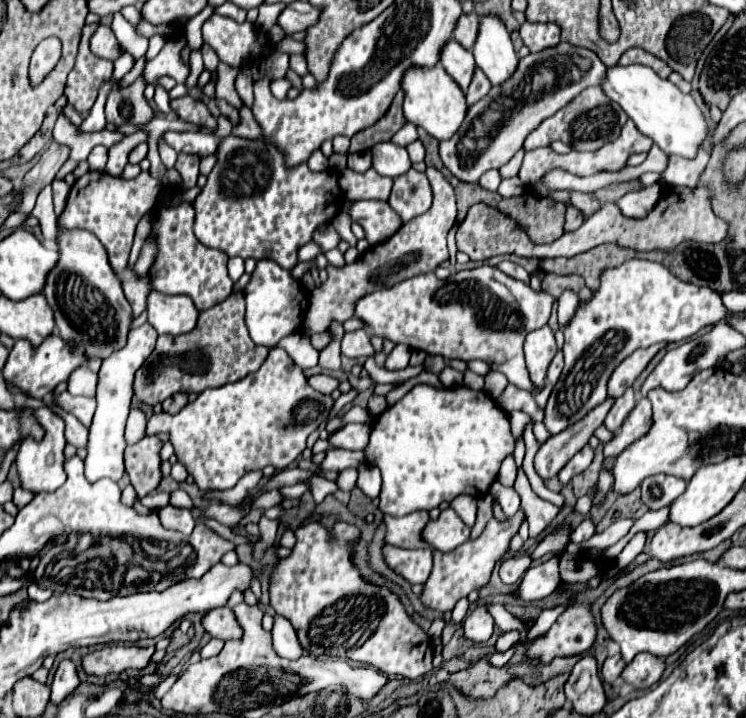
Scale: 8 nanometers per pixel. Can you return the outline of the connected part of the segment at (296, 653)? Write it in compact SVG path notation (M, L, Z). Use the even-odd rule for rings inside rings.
M275 615L271 635L273 635L273 649L277 651L277 655L285 659L299 659L303 655L303 649L297 643L295 629L283 615Z

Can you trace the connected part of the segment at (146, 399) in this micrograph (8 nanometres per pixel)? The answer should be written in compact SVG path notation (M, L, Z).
M237 291L223 303L217 303L217 307L203 311L193 331L185 335L159 335L155 351L135 375L135 395L147 405L163 401L165 411L177 413L189 401L187 393L201 393L209 387L235 383L249 371L257 371L267 353L269 349L255 345L249 339L245 325L245 297L241 291Z

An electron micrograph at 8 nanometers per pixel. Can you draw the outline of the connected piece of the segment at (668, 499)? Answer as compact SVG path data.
M657 473L647 477L641 483L641 495L643 495L643 503L649 509L659 509L665 507L669 503L673 503L683 491L685 491L687 483L679 477L673 475L665 475L665 473Z

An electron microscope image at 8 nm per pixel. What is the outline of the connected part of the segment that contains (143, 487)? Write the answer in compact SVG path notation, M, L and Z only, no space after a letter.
M151 435L125 449L125 471L139 497L153 493L161 483L161 447L161 439Z

